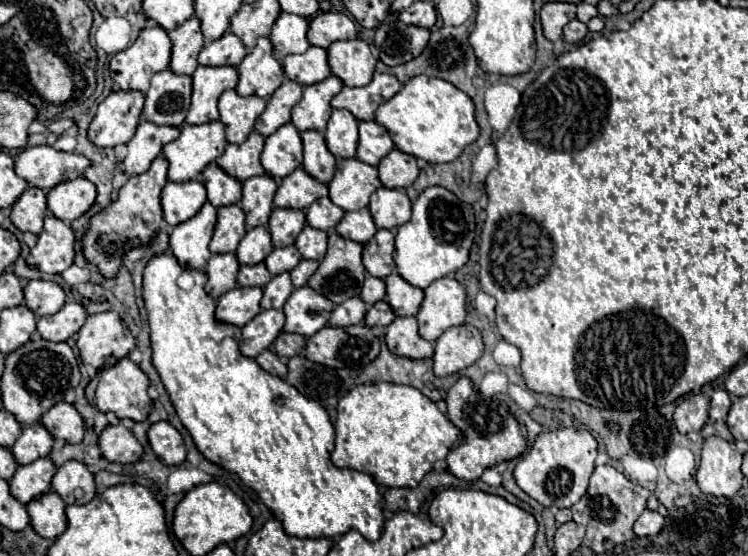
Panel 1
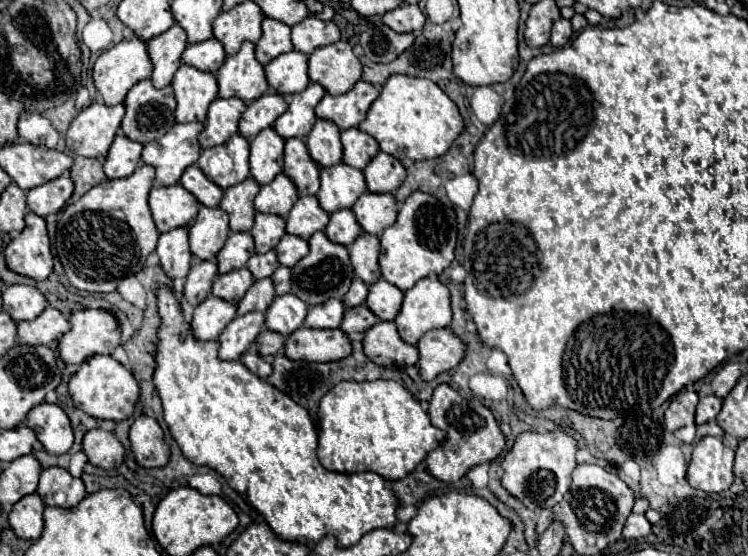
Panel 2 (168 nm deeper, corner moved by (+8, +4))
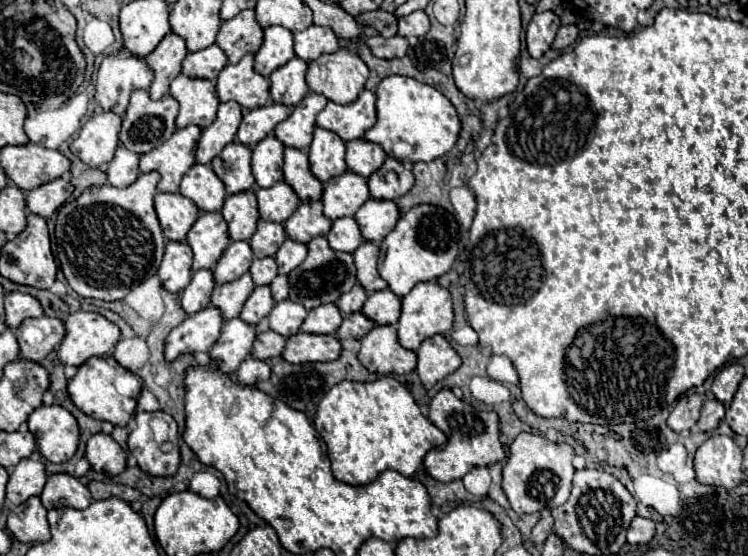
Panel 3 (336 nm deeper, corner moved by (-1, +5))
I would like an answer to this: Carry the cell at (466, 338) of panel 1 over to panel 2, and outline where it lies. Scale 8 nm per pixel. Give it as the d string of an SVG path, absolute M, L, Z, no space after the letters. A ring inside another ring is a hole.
M447 326L439 330L429 330L419 340L419 370L423 380L433 380L437 374L455 368L465 352L467 344Z

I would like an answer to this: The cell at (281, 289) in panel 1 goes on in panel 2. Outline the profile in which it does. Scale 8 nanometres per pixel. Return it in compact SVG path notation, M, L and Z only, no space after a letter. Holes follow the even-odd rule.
M261 278L255 280L253 286L247 290L247 294L243 296L243 300L239 300L237 304L237 314L245 314L251 310L259 310L265 312L269 308L269 304L275 298L275 288L273 288L273 280L271 278Z

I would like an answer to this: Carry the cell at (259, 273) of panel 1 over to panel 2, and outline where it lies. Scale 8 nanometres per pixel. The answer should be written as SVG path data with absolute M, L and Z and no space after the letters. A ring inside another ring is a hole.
M239 268L239 270L233 270L233 272L227 272L227 274L221 274L215 282L213 282L213 288L211 292L217 296L217 298L223 298L223 300L231 300L231 302L237 302L245 296L245 292L249 290L249 286L253 284L253 274L247 270L247 268Z

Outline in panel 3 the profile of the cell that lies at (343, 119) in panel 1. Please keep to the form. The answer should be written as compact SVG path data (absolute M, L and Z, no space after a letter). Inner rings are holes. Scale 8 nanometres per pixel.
M316 129L314 139L308 151L310 159L310 171L316 179L326 183L326 179L332 179L334 175L346 173L346 143L332 131Z

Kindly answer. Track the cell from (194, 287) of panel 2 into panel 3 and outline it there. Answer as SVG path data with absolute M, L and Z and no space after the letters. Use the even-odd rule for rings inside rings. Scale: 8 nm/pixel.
M206 269L194 271L194 273L192 273L192 279L190 279L190 285L188 285L188 287L182 291L182 295L180 295L180 299L182 299L182 309L184 309L188 315L206 309L208 303L210 303L212 289L214 289L214 277L212 277L212 273L206 271Z

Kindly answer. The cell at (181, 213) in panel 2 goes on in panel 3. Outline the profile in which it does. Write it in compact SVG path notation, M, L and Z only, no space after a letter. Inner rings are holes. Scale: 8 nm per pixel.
M156 193L154 209L168 241L184 241L198 219L198 207L180 193Z

